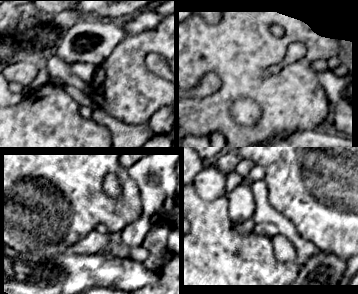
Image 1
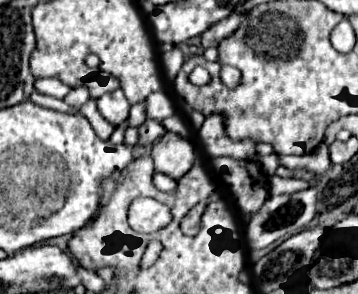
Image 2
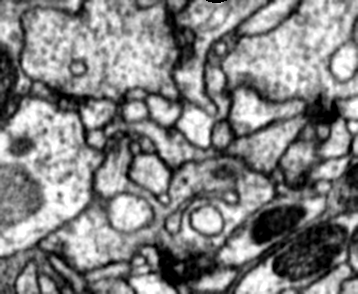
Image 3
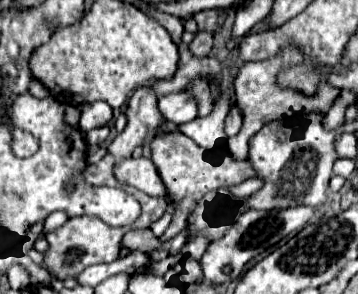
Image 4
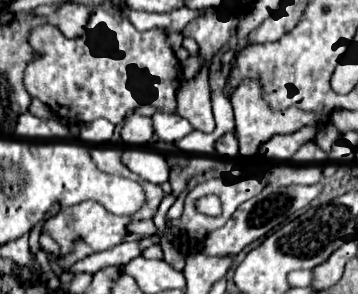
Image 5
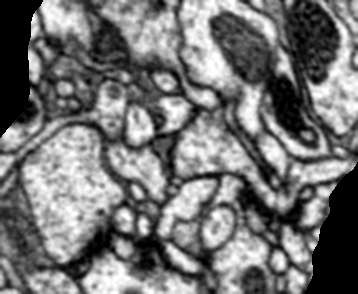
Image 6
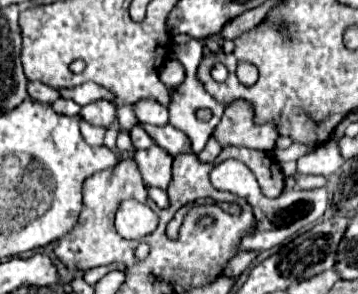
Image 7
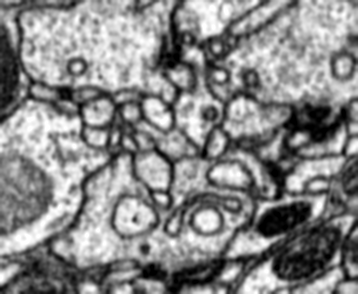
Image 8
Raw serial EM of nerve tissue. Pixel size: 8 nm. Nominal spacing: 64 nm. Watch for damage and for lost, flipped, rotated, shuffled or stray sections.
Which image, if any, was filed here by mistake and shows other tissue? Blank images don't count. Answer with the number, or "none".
none

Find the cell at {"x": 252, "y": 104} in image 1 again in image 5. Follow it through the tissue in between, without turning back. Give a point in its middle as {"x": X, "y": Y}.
{"x": 57, "y": 163}

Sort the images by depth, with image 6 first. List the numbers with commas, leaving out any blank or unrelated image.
6, 4, 5, 3, 8, 7, 2, 1

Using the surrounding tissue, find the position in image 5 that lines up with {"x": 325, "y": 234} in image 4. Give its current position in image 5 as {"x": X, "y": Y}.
{"x": 326, "y": 215}

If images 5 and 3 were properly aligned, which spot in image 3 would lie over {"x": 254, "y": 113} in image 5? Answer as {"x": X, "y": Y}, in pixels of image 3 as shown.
{"x": 254, "y": 97}

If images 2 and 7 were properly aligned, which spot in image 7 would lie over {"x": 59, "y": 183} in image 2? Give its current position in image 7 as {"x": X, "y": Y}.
{"x": 47, "y": 188}

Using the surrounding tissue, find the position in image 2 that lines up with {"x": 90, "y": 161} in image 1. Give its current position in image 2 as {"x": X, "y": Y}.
{"x": 244, "y": 108}

